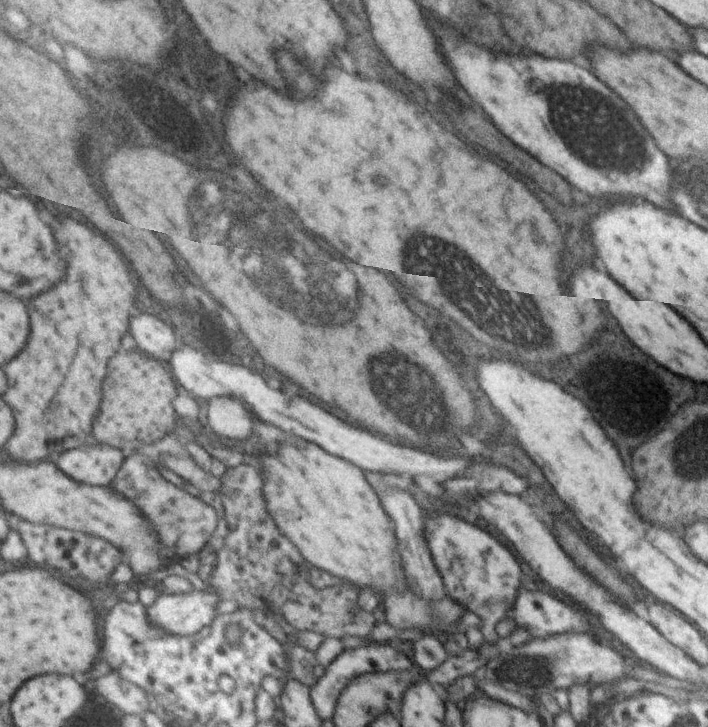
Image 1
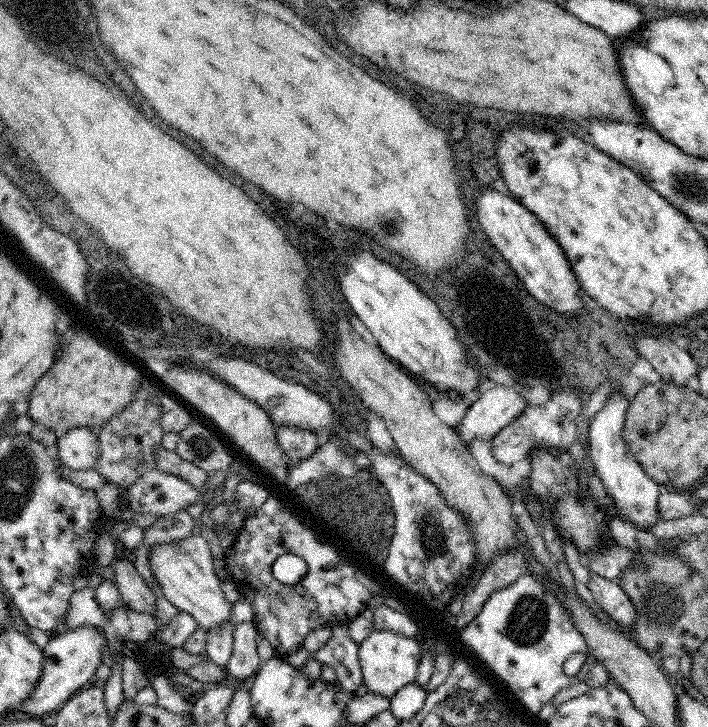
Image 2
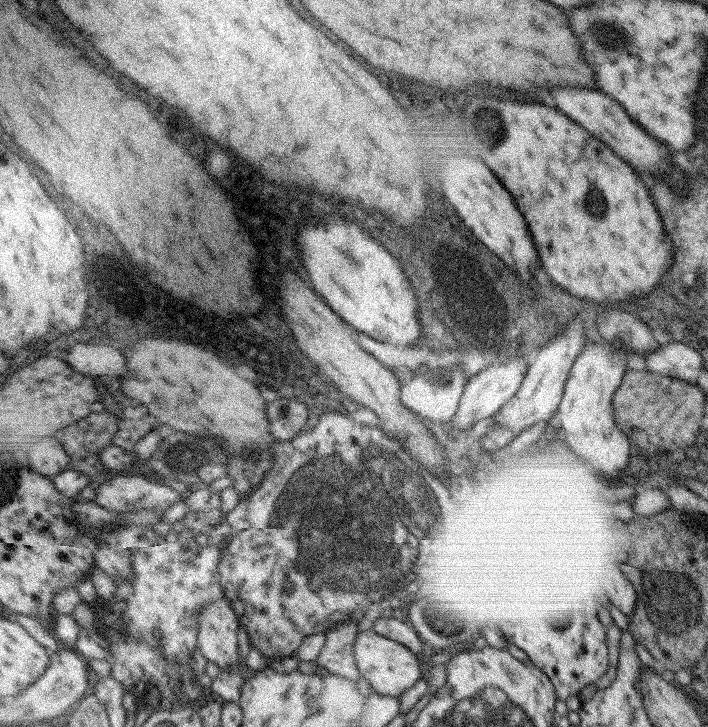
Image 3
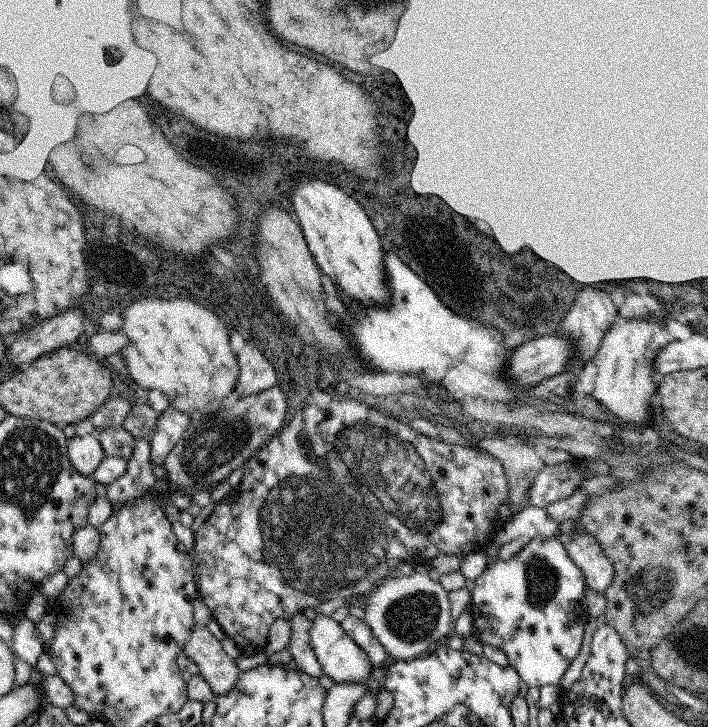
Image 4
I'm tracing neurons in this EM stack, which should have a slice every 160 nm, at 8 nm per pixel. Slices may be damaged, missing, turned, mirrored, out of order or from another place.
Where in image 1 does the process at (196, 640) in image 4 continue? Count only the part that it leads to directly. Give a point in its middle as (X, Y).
(40, 494)

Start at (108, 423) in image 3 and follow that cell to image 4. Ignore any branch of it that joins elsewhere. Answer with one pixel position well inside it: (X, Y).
(114, 414)

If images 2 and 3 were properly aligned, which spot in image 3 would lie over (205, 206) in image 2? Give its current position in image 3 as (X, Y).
(198, 201)

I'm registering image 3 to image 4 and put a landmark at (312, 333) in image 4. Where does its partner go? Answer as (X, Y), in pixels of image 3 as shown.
(306, 354)

